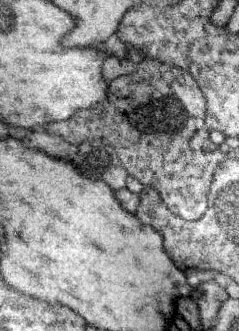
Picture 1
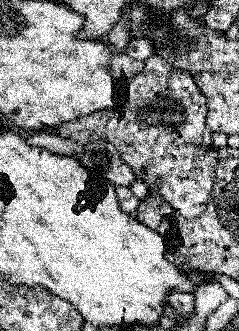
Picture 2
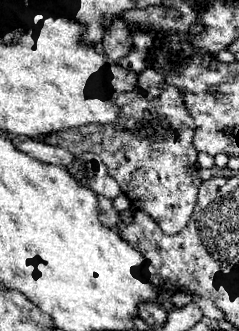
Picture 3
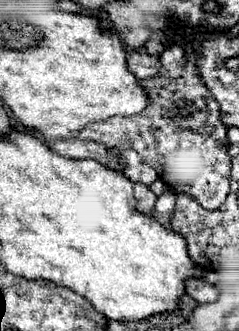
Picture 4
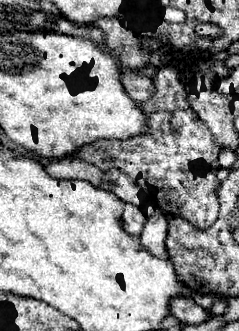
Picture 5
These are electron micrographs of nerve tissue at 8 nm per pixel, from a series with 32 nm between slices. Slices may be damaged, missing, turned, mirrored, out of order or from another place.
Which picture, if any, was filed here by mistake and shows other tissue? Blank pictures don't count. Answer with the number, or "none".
none

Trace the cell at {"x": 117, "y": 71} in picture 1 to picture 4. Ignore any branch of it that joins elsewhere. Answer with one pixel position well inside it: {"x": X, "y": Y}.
{"x": 146, "y": 67}

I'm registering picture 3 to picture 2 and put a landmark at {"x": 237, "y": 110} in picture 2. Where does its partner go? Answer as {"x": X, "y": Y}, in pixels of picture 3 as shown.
{"x": 225, "y": 131}

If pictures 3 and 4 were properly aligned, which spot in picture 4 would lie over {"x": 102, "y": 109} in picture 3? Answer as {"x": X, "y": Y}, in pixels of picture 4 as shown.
{"x": 125, "y": 99}

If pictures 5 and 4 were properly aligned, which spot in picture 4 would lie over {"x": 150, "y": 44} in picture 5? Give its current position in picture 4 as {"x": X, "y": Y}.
{"x": 158, "y": 22}

